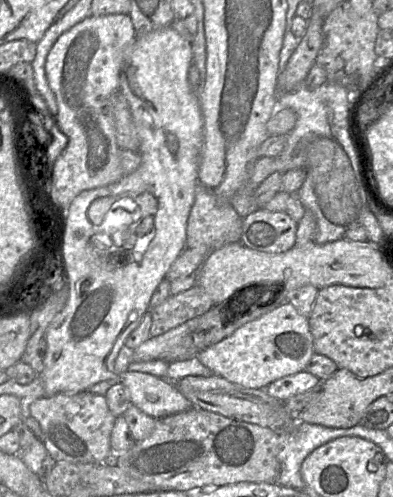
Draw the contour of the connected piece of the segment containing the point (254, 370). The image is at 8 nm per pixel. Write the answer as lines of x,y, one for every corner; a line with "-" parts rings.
284,302
274,310
245,323
230,336
204,349
196,357
213,374
246,388
266,389
268,385
282,377
304,371
314,354
313,335
309,326
309,318
300,314
289,302

